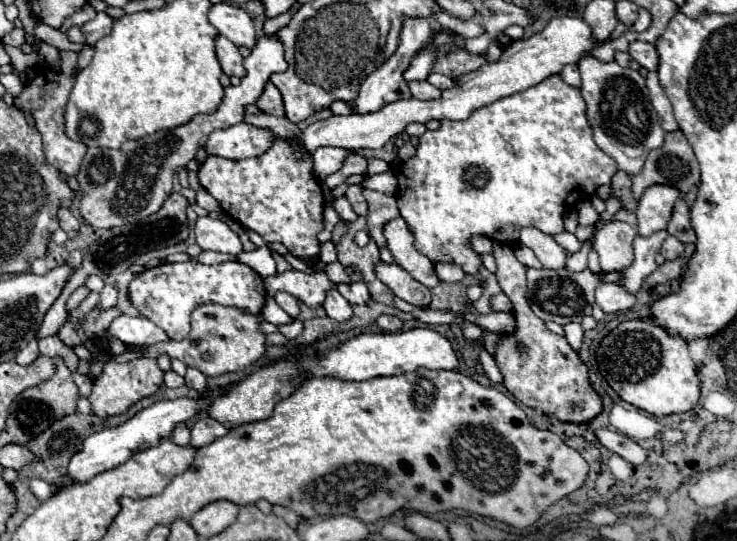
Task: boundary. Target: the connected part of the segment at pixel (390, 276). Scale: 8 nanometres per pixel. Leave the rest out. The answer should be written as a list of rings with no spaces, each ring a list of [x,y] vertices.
[[[378,261],[378,263],[374,265],[374,273],[376,273],[376,277],[378,277],[388,289],[392,289],[394,295],[398,295],[400,299],[408,301],[410,305],[426,307],[426,305],[430,303],[430,289],[424,287],[422,283],[418,283],[418,281],[416,281],[412,275],[408,275],[408,271],[404,271],[400,265]]]

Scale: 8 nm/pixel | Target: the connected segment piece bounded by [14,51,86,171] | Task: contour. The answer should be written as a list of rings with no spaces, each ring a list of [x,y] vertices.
[[[60,51],[60,67],[38,67],[38,75],[24,85],[24,91],[14,97],[14,105],[18,109],[28,111],[34,121],[36,129],[44,141],[44,157],[46,161],[56,167],[58,171],[78,171],[82,157],[86,155],[84,143],[76,143],[64,135],[64,103],[74,87],[74,77],[78,69],[78,53],[74,51]]]

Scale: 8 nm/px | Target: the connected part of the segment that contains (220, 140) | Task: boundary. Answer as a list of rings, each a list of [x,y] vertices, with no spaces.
[[[238,123],[224,131],[214,131],[208,137],[206,151],[210,155],[220,155],[226,159],[246,159],[262,155],[272,141],[274,135],[268,129],[258,129],[254,125]]]

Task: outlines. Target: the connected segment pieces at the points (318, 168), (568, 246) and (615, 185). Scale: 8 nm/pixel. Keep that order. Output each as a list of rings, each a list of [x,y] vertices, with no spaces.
[[[338,147],[316,149],[314,151],[314,175],[318,179],[324,179],[324,177],[336,173],[342,167],[342,161],[346,155],[350,155],[350,151],[338,149]]]
[[[568,231],[558,233],[558,235],[552,235],[552,237],[554,237],[554,241],[556,241],[560,247],[564,247],[564,249],[570,251],[570,253],[580,251],[580,247],[582,247],[582,243],[580,243],[572,233],[568,233]]]
[[[616,171],[616,175],[612,177],[612,183],[610,183],[610,197],[618,197],[620,203],[622,203],[622,209],[626,211],[636,211],[638,203],[636,199],[632,197],[632,177],[624,171]]]

